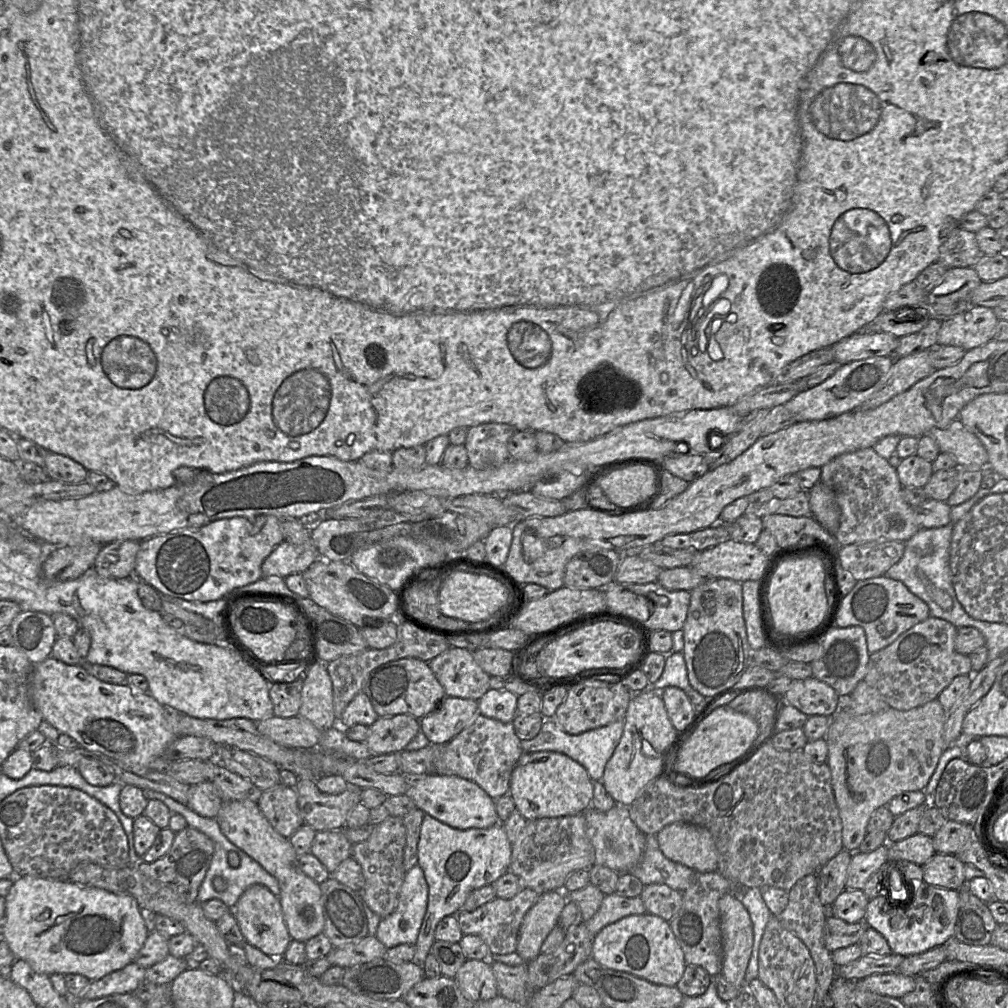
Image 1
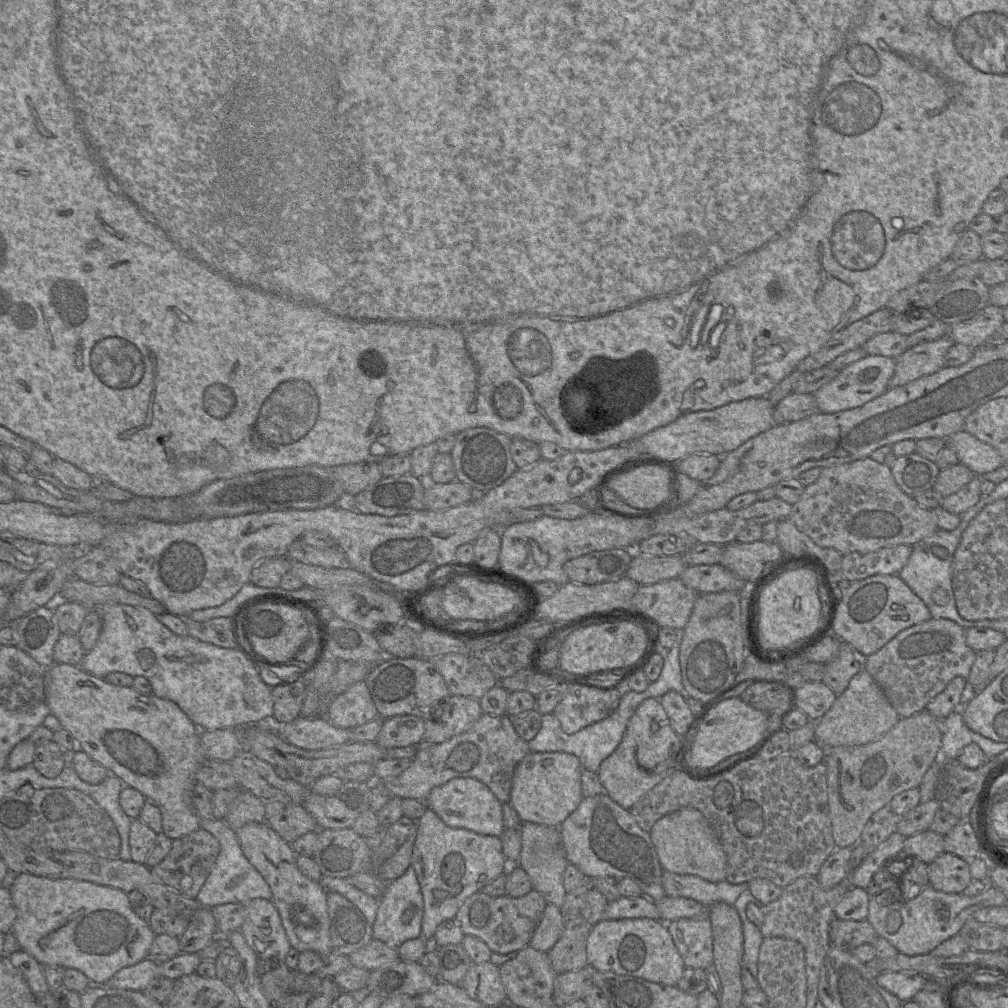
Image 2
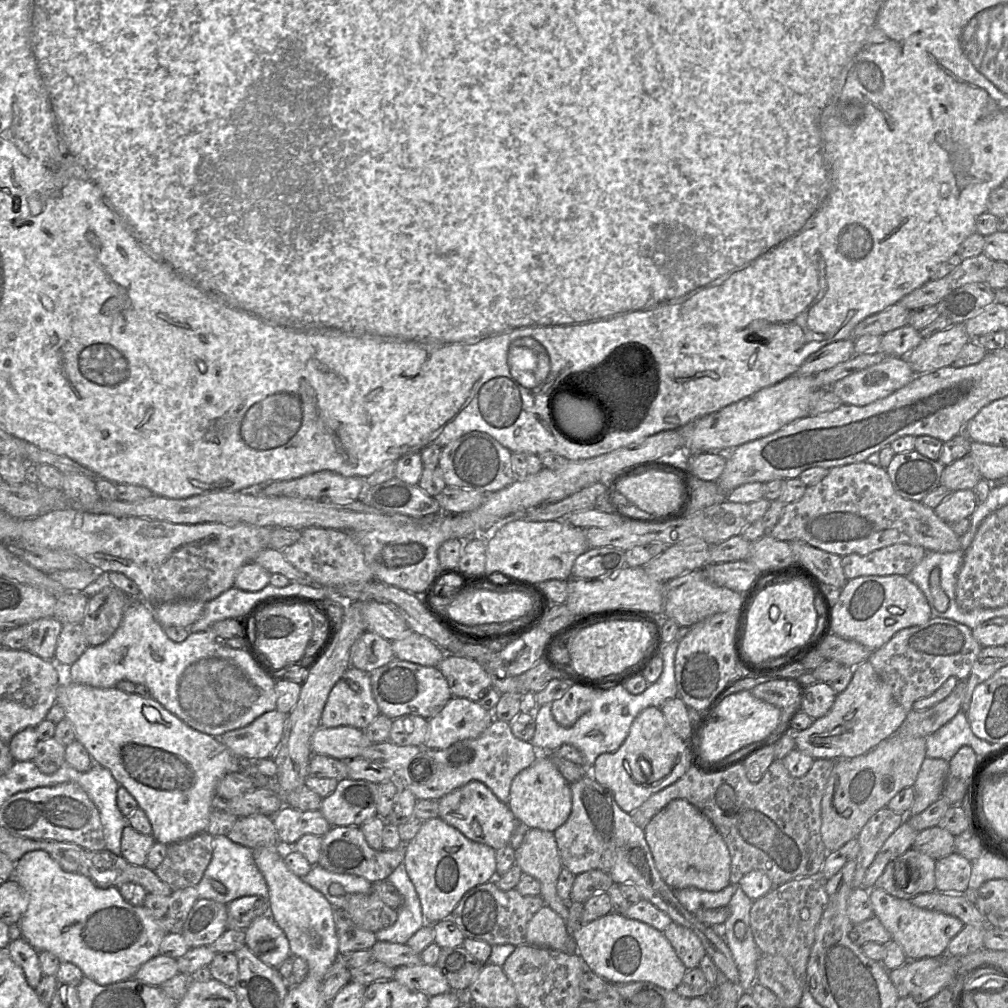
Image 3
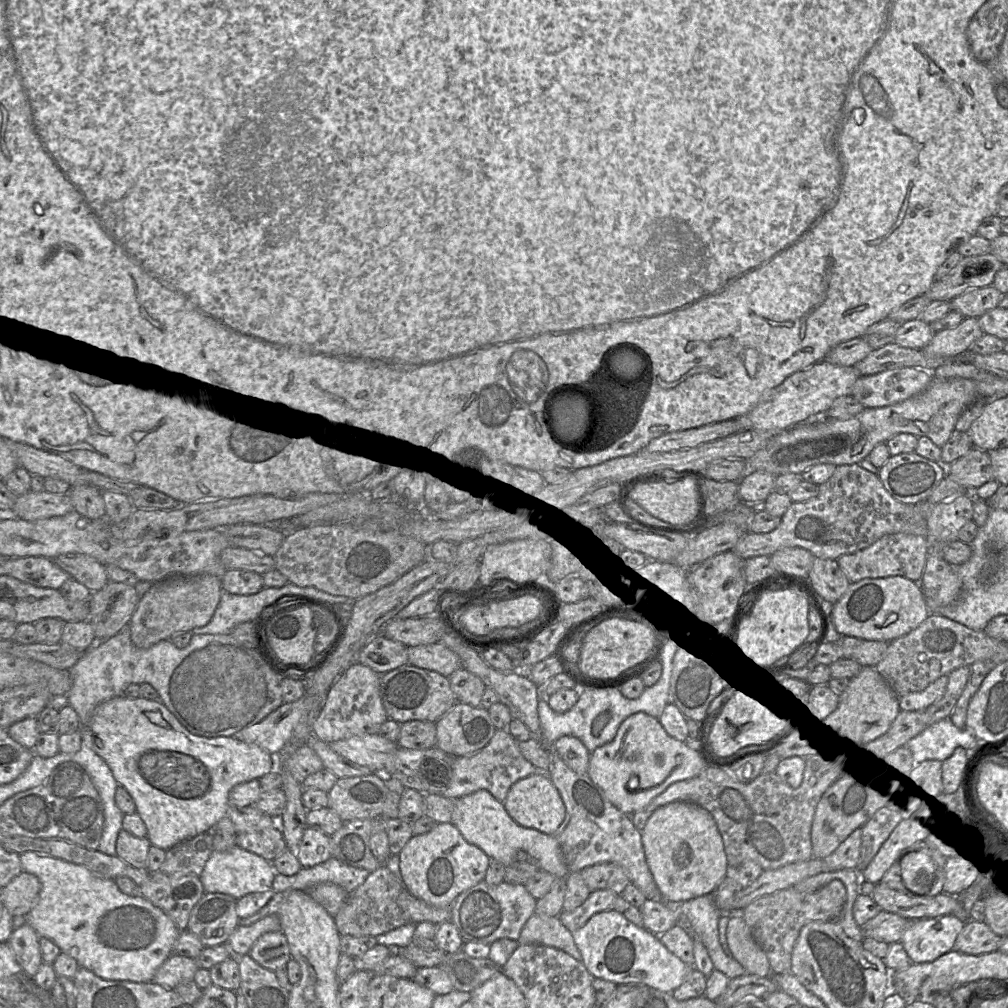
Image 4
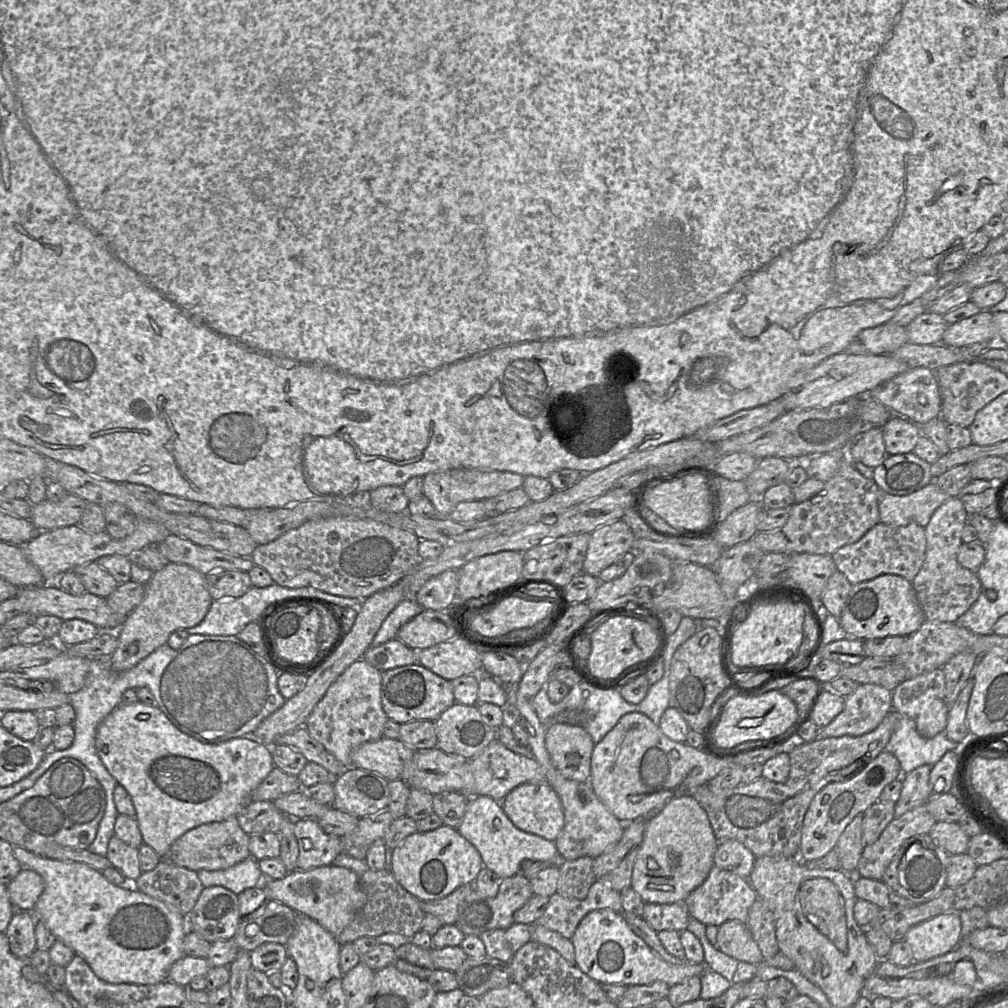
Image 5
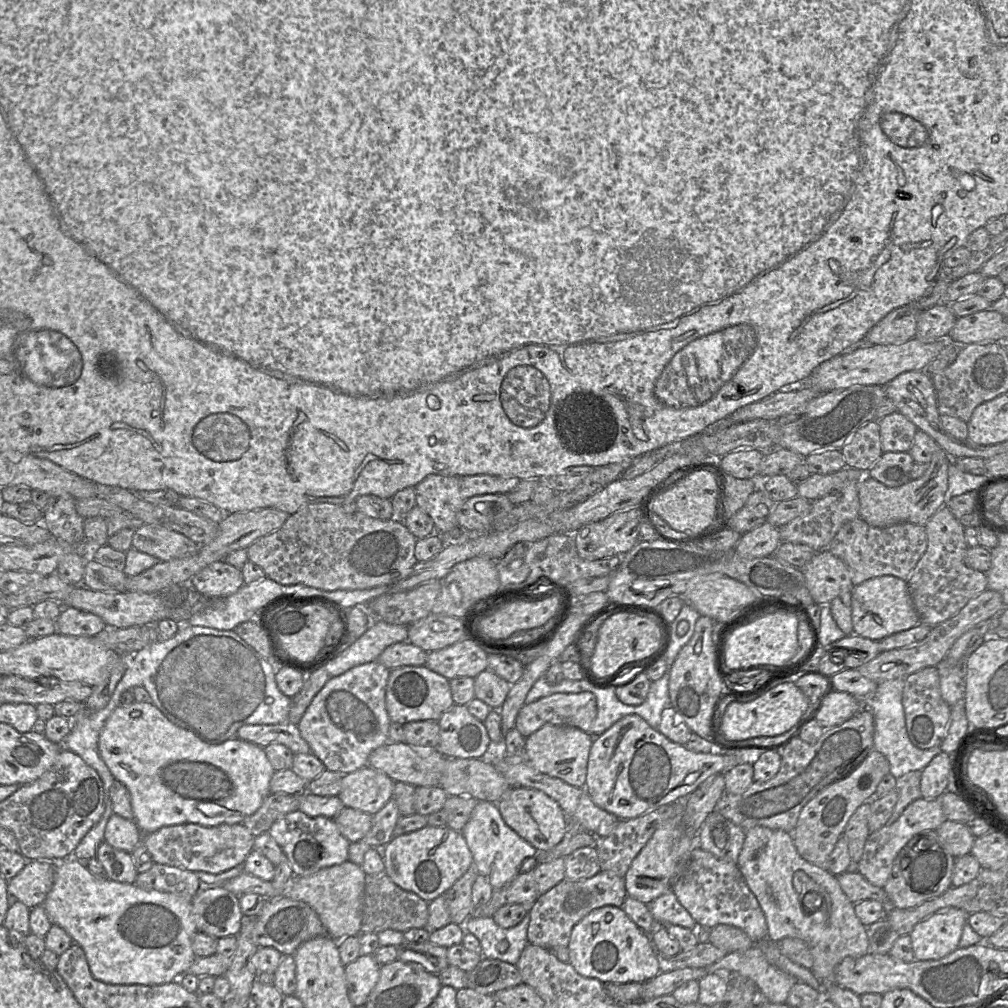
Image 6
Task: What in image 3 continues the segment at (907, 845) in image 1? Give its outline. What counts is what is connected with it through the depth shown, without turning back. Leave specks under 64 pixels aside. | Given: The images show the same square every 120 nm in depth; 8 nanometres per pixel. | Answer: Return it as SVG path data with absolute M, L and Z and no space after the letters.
M939 826L930 827L918 832L912 848L938 860L955 852L955 836Z

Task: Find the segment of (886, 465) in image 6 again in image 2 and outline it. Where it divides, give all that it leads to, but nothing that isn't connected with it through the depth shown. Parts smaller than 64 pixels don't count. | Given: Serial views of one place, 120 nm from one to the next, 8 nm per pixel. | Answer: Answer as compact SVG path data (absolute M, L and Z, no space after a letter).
M913 452L897 457L891 472L902 491L914 497L933 487L940 469L936 463Z

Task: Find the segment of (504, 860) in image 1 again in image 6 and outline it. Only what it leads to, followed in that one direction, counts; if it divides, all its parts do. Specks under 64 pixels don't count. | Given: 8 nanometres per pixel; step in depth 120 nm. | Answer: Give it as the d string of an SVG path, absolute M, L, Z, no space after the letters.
M429 826L393 836L386 844L383 862L385 873L403 890L427 902L444 894L467 871L473 856L461 831L448 826Z

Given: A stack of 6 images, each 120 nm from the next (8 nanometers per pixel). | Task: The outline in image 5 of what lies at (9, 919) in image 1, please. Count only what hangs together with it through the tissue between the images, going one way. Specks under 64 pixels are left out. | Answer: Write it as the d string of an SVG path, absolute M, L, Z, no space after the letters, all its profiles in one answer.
M16 845L13 846L13 854L16 859L21 863L23 868L28 868L36 871L41 875L44 880L44 890L36 903L34 911L32 912L36 920L42 921L45 926L54 934L56 939L62 941L66 946L72 949L75 955L81 956L99 979L112 984L158 984L164 982L167 979L168 971L171 965L184 956L183 941L185 935L189 931L188 918L184 918L174 909L171 909L164 902L157 900L151 896L148 896L143 892L140 892L134 887L134 884L132 884L132 882L128 882L127 887L116 886L109 882L102 875L102 872L95 870L87 864L46 858Z

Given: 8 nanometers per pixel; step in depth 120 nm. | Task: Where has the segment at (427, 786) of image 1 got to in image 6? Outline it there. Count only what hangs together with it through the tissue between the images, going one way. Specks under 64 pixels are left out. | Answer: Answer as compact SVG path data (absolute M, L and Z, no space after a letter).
M478 801L470 819L461 830L473 856L473 864L478 872L485 876L494 889L510 883L520 872L525 858L536 856L538 850L521 838L503 820L497 803Z

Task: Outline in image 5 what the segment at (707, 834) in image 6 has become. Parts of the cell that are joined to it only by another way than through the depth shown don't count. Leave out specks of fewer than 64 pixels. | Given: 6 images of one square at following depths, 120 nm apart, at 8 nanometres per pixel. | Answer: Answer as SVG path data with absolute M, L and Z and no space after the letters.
M730 840L718 842L714 866L734 872L748 880L756 857L742 843Z

